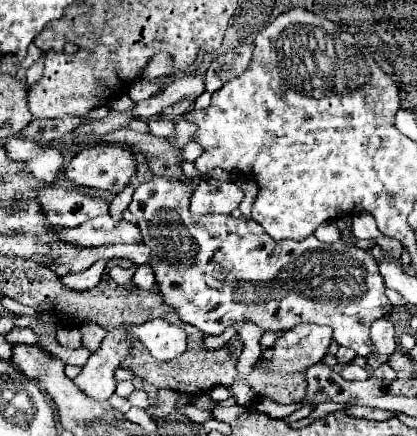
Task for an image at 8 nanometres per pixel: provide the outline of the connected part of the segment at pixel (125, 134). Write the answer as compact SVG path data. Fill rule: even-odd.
M121 128L109 134L103 134L101 140L107 142L127 142L135 148L139 148L147 160L149 160L149 168L153 170L153 174L157 176L171 176L171 178L185 178L185 172L181 170L181 148L173 146L167 138L157 138L151 134L139 134L133 132L131 128Z

